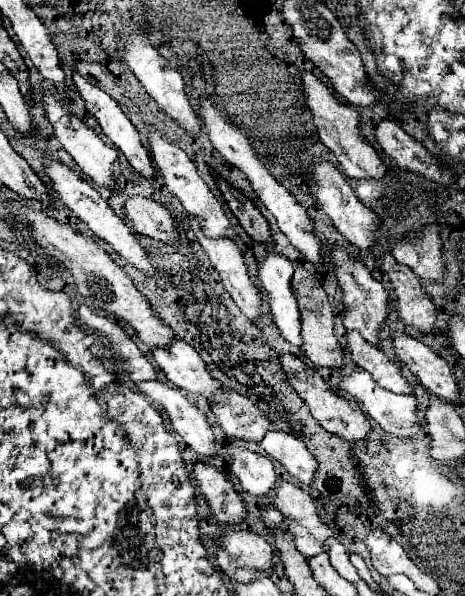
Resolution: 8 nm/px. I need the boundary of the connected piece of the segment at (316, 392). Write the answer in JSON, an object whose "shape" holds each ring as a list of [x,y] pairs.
{"shape":[[[280,354],[278,356],[278,362],[280,362],[280,368],[286,372],[286,378],[290,382],[290,386],[296,390],[296,394],[308,404],[310,408],[310,414],[318,420],[318,424],[326,430],[326,432],[332,432],[344,440],[360,440],[368,434],[370,430],[370,424],[360,408],[360,404],[356,400],[344,400],[342,396],[338,396],[336,392],[328,390],[326,382],[322,380],[322,376],[318,374],[318,370],[312,370],[304,360],[296,358],[294,354]]]}

